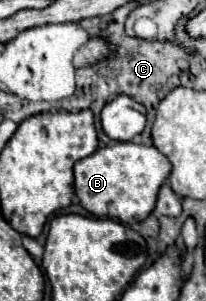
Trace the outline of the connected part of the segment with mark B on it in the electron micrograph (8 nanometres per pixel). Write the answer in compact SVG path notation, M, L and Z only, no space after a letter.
M118 142L112 148L98 148L92 156L76 162L76 196L80 198L80 204L94 216L114 218L122 224L142 222L154 210L158 190L166 182L170 170L170 160L158 152L156 146Z

